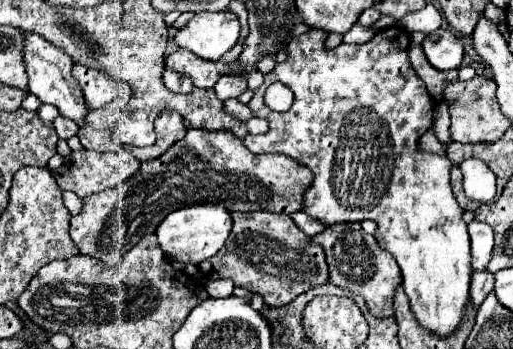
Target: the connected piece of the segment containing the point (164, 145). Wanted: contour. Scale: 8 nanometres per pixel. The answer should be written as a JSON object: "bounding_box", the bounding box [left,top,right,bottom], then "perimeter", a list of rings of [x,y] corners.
{"bounding_box":[127,112,187,162],"perimeter":[[[165,112],[157,118],[157,142],[149,148],[127,148],[127,150],[133,152],[137,158],[141,158],[141,162],[155,160],[161,154],[165,154],[177,140],[181,140],[185,132],[187,132],[185,120],[179,114]]]}

